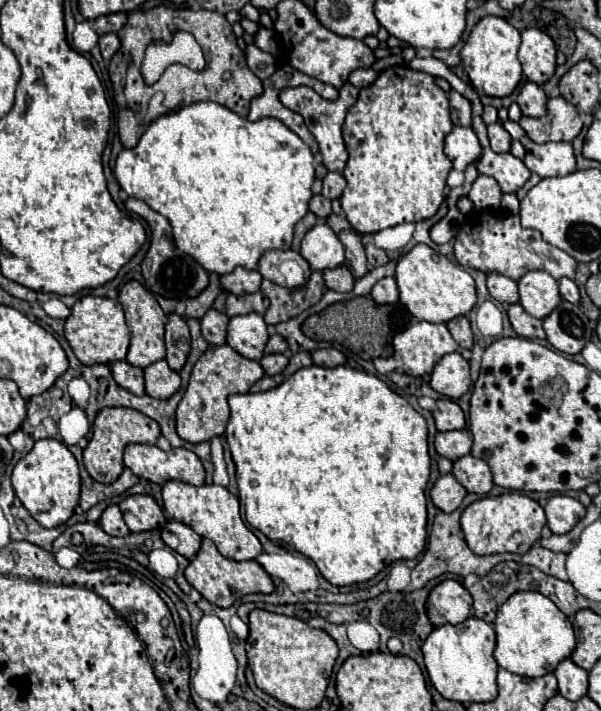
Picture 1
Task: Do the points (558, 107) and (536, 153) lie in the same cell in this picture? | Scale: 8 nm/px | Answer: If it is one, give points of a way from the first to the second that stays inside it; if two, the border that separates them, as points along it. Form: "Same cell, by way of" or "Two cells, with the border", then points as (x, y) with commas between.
Two cells, with the border (518, 122), (519, 126), (521, 126), (521, 128), (525, 131), (525, 134), (533, 142), (536, 142), (537, 144), (546, 144), (547, 142), (572, 143)

